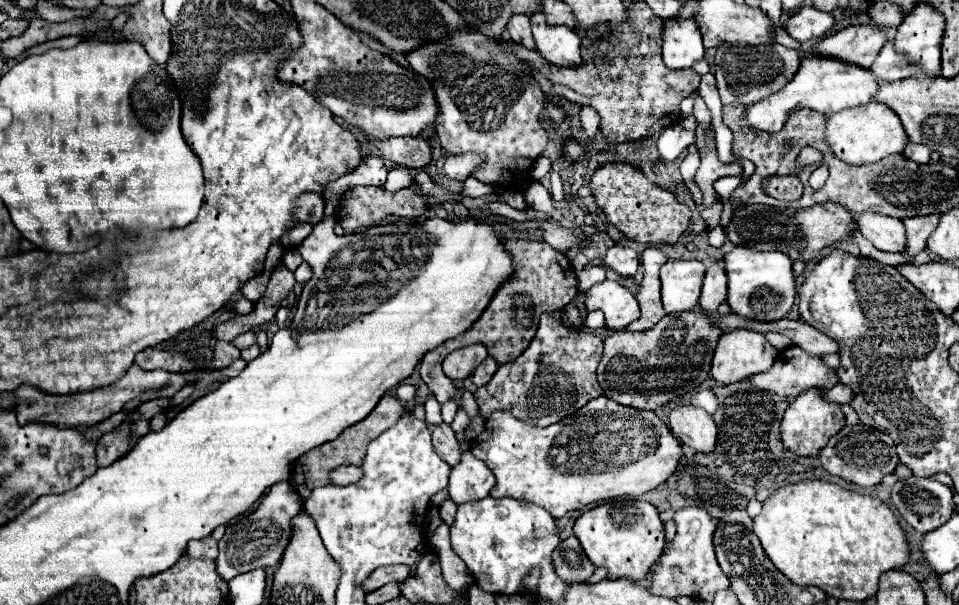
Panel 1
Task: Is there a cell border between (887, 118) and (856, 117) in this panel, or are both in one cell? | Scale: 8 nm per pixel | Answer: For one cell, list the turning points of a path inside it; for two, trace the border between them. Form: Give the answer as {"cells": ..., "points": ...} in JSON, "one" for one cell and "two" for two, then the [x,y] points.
{"cells":"one","points":[[871,124]]}

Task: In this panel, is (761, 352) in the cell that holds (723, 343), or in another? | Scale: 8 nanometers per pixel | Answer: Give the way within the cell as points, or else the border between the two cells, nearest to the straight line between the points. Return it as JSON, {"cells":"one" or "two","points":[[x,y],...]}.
{"cells":"one","points":[[742,345]]}

